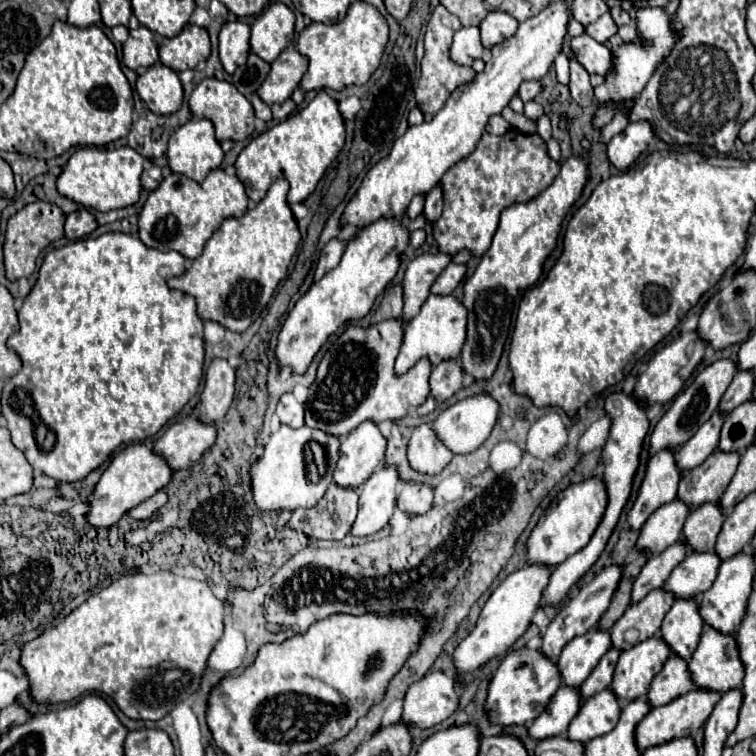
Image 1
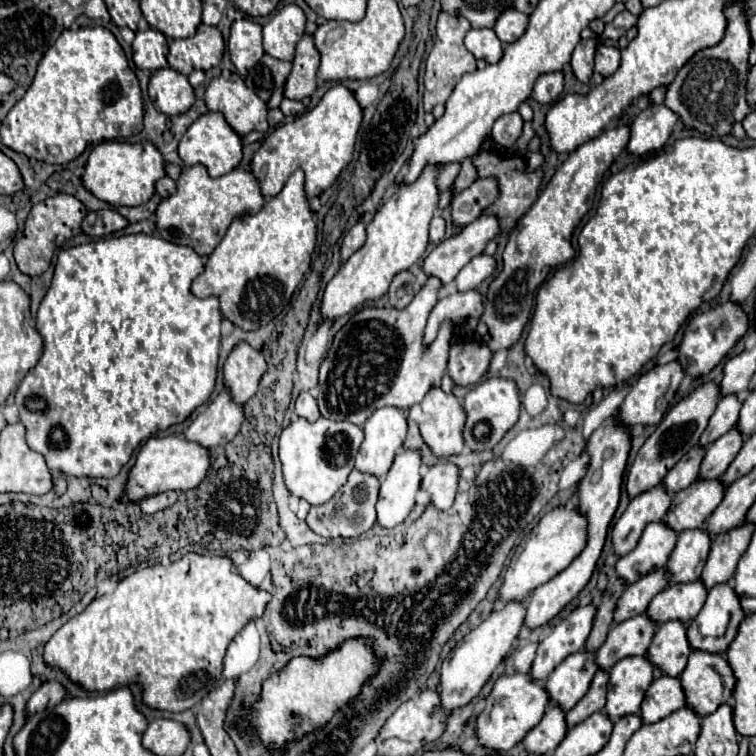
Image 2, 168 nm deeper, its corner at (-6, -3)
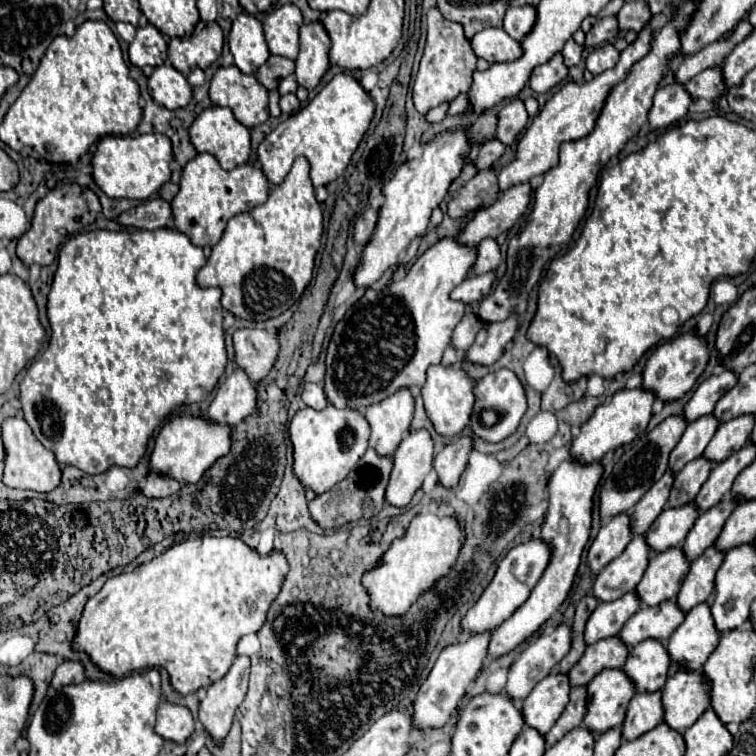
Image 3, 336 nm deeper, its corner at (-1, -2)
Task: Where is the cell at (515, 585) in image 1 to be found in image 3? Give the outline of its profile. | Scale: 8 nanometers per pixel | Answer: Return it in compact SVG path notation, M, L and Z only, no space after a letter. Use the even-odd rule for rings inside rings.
M483 631L483 633L477 633L477 635L469 635L465 641L447 645L441 651L441 655L437 657L429 677L425 679L425 683L421 685L421 689L415 697L415 709L413 709L413 725L415 727L421 727L421 729L443 727L449 721L451 711L457 709L467 687L477 679L477 675L483 669L489 639L491 639L491 631Z

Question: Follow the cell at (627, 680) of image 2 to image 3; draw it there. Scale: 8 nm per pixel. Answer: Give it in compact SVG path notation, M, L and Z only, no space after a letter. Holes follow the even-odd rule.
M621 669L601 671L589 685L587 715L583 719L585 727L593 733L603 733L611 727L619 727L625 721L627 705L635 693L629 675Z

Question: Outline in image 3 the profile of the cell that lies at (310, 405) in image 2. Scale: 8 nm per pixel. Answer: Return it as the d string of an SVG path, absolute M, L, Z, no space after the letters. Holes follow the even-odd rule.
M305 383L305 389L303 389L303 395L301 395L303 403L307 407L313 407L317 411L325 409L327 407L327 399L325 399L325 393L323 393L323 385L319 383Z

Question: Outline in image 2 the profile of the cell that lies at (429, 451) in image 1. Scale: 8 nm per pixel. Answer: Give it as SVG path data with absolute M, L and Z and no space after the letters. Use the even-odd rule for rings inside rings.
M434 386L420 402L424 416L428 416L420 424L420 434L424 442L438 454L438 456L454 456L460 454L464 448L464 422L466 410L460 398L452 392L444 392L442 388Z

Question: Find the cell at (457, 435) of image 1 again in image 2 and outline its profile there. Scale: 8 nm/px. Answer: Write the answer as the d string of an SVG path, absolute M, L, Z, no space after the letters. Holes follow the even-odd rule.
M486 378L486 380L480 382L478 386L474 386L474 388L466 394L466 398L464 398L464 408L466 408L466 412L468 412L468 420L466 420L466 428L464 428L464 440L470 444L470 448L476 450L476 452L494 448L494 446L502 440L502 436L518 422L520 404L522 404L522 402L520 402L518 386L516 386L516 382L510 380L510 378ZM480 420L486 420L486 422L492 426L492 432L490 432L486 438L482 438L482 440L474 438L474 434L472 434L474 424L480 422Z

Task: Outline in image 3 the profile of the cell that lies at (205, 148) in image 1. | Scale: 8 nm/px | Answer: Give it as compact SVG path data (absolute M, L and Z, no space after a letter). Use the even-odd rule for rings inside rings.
M227 107L205 109L201 115L197 115L193 125L189 127L189 141L193 143L195 151L197 153L211 153L225 171L231 171L249 159L249 153L251 153L249 139L251 139L249 129L243 127Z

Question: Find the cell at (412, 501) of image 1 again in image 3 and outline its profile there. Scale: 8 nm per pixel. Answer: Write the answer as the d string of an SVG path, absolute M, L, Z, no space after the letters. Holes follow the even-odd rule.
M459 437L455 443L445 445L441 451L435 453L433 469L437 471L439 485L451 489L457 487L459 477L467 465L471 453L471 437Z

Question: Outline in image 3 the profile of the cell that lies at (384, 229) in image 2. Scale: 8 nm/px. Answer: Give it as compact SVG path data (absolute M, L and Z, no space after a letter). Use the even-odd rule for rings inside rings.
M449 129L437 135L423 151L421 157L403 163L393 179L383 187L385 203L379 209L375 231L365 245L359 265L353 271L355 287L371 287L389 267L397 265L399 255L409 247L409 243L417 237L423 237L429 227L429 217L435 207L447 195L447 189L455 177L459 177L463 167L463 157L467 153L467 137L463 129Z

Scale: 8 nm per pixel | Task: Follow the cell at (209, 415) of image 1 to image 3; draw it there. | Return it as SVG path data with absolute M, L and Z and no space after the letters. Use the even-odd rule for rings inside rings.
M239 329L233 335L233 349L233 363L243 369L253 383L259 383L265 379L277 359L279 341L275 335L263 329Z

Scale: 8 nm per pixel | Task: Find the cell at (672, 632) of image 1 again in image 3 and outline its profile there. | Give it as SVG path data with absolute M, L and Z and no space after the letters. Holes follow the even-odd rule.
M645 639L629 651L625 673L631 677L633 685L643 691L657 691L665 685L671 659L665 643L661 639Z

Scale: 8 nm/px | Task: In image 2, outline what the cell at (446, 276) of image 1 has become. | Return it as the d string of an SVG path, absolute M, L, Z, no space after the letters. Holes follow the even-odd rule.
M486 254L474 256L456 276L458 290L470 290L476 288L480 282L484 282L492 272L496 270L496 260Z

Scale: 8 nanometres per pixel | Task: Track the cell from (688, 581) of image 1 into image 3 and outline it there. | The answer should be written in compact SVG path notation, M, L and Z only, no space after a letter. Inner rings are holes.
M669 599L669 603L659 603L657 607L641 607L621 629L619 637L629 645L637 645L643 639L663 639L667 641L669 635L683 623L685 613L677 611L677 603Z

